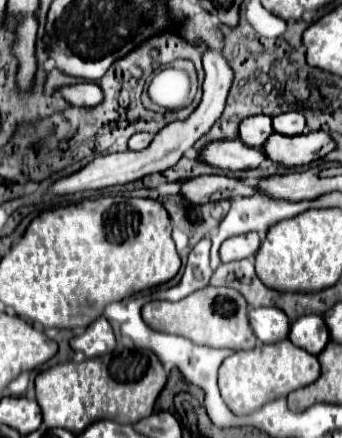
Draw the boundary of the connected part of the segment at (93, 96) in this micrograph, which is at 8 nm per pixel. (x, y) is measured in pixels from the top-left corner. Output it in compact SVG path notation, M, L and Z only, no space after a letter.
M91 82L77 84L77 86L65 86L65 88L61 88L61 94L73 106L95 108L95 106L103 104L103 90Z

